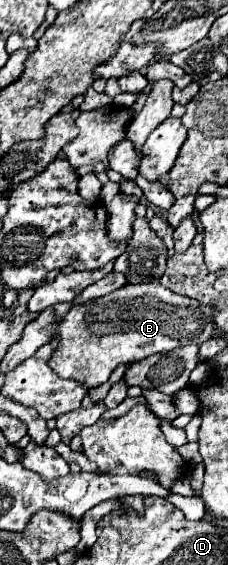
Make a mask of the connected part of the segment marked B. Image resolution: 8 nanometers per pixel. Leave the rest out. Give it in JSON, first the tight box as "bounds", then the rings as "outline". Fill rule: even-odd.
{"bounds":[50,281,204,389],"outline":[[[160,281],[128,283],[106,297],[74,305],[58,321],[52,337],[58,339],[58,345],[50,357],[50,367],[64,377],[64,361],[68,361],[68,367],[76,371],[70,379],[86,389],[106,383],[110,373],[122,363],[142,361],[148,355],[190,343],[204,343],[200,339],[200,303],[172,293]]]}

